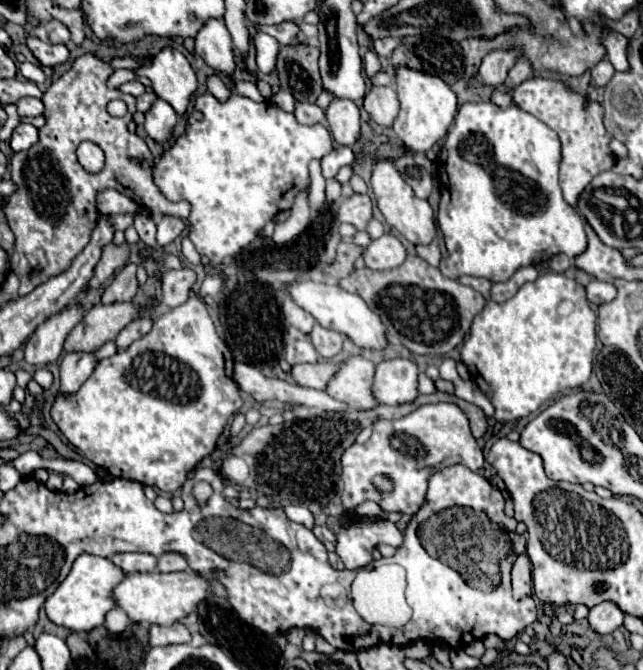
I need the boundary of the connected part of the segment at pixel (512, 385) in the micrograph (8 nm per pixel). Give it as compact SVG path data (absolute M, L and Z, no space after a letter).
M542 273L536 281L532 281L532 283L524 283L520 289L518 289L518 293L512 297L512 299L508 299L506 303L492 303L492 301L488 301L486 303L486 307L474 317L474 321L472 321L472 329L470 329L470 335L468 335L468 339L464 341L464 345L462 345L462 349L460 349L460 359L462 359L462 363L468 367L468 371L470 371L470 375L472 375L472 381L480 387L480 391L488 397L488 401L494 405L494 409L496 409L496 419L498 421L516 421L516 419L520 419L520 417L528 417L530 413L534 413L534 411L538 411L546 401L550 401L550 399L554 399L554 397L558 397L558 395L562 395L562 393L566 393L568 389L580 389L584 383L588 383L588 379L590 379L590 375L592 375L592 361L594 361L594 349L596 349L596 313L592 311L592 307L590 307L590 303L588 303L588 299L586 299L586 289L580 285L580 283L576 283L574 279L570 279L570 277L566 277L566 275L562 275L562 273Z

